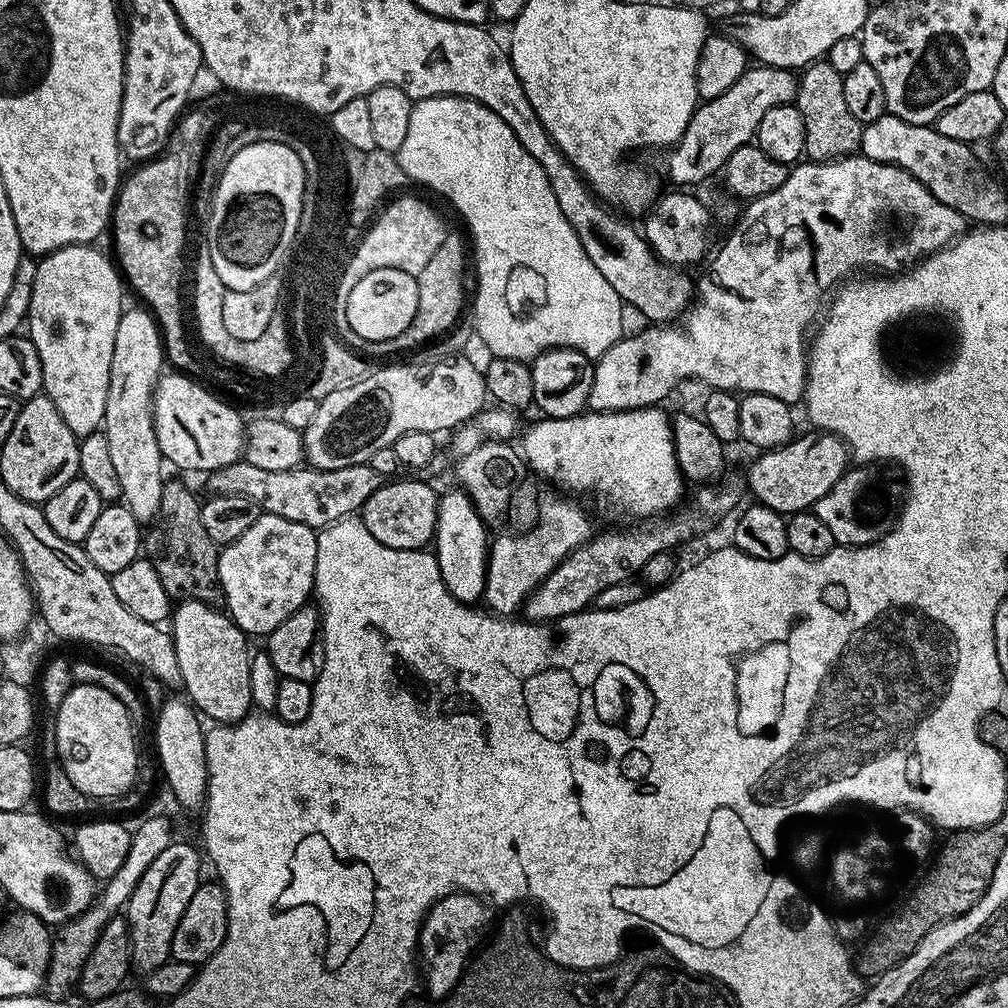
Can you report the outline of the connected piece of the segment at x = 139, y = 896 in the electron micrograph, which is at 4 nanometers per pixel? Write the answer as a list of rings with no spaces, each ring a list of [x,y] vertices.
[[[173,841],[170,847],[148,866],[124,910],[131,931],[132,964],[142,974],[152,972],[171,959],[174,930],[178,928],[187,903],[202,882],[202,854],[186,842]]]

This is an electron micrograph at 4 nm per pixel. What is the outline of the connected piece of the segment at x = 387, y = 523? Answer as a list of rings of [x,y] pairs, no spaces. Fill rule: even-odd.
[[[400,479],[381,483],[380,488],[374,490],[370,498],[366,498],[362,509],[362,519],[366,530],[370,530],[370,534],[374,534],[374,538],[378,538],[378,542],[386,546],[402,550],[423,549],[433,543],[436,534],[438,492],[431,488],[432,484],[427,479]]]

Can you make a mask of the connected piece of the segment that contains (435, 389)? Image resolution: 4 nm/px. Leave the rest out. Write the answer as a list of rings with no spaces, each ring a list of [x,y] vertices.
[[[448,358],[428,367],[411,362],[379,368],[373,371],[370,378],[334,390],[332,394],[318,401],[318,414],[314,414],[314,422],[302,429],[304,460],[311,467],[318,470],[342,470],[342,466],[369,463],[376,451],[390,448],[395,440],[402,438],[402,434],[410,430],[426,430],[433,434],[441,434],[447,428],[447,432],[455,430],[485,407],[484,373],[475,369],[465,358]]]

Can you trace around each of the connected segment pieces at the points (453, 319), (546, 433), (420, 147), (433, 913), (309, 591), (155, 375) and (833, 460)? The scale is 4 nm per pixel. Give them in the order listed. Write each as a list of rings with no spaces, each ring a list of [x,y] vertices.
[[[449,231],[445,235],[442,246],[438,246],[438,251],[430,257],[426,270],[422,270],[416,277],[416,285],[418,286],[418,310],[410,326],[406,326],[402,334],[380,343],[388,356],[395,355],[396,352],[404,352],[407,348],[419,349],[456,328],[464,312],[462,311],[464,308],[464,240],[458,233]]]
[[[660,406],[644,408],[644,416],[624,416],[622,411],[596,412],[588,410],[579,416],[571,416],[570,418],[540,418],[540,421],[533,424],[532,430],[525,432],[520,450],[527,465],[529,463],[536,473],[548,479],[545,481],[552,483],[557,489],[563,490],[565,493],[577,494],[576,492],[593,492],[606,507],[613,508],[616,512],[625,512],[628,516],[636,516],[632,518],[651,518],[659,516],[667,513],[669,510],[675,509],[677,505],[681,503],[680,495],[684,492],[684,486],[686,487],[686,479],[680,471],[678,458],[675,454],[675,438],[672,433],[672,421],[669,413],[664,413],[662,409],[663,407]]]
[[[431,96],[425,100],[417,100],[413,103],[412,113],[410,114],[410,126],[406,129],[406,139],[398,153],[398,159],[402,170],[408,175],[409,181],[417,180],[420,184],[425,184],[428,188],[433,188],[436,192],[441,192],[444,196],[452,199],[452,204],[464,215],[464,220],[468,223],[468,228],[472,231],[472,236],[476,239],[476,312],[475,333],[482,336],[486,345],[492,351],[495,358],[514,358],[531,362],[536,359],[538,354],[542,354],[551,348],[573,348],[593,362],[597,361],[606,350],[614,346],[625,335],[624,312],[626,305],[620,299],[618,290],[602,278],[598,271],[598,266],[590,262],[586,250],[582,250],[582,242],[578,242],[578,234],[574,234],[574,226],[566,222],[562,210],[558,207],[558,201],[554,199],[554,190],[550,190],[550,182],[546,178],[546,173],[526,150],[522,150],[522,142],[514,138],[514,130],[498,118],[498,114],[491,112],[486,106],[482,106],[476,100],[465,100],[462,96]]]
[[[454,892],[442,898],[428,911],[424,925],[420,927],[418,964],[419,967],[420,964],[424,967],[424,984],[428,987],[429,997],[443,998],[455,990],[474,953],[485,943],[489,935],[488,923],[492,920],[491,910],[493,911],[479,896],[471,896],[468,892]]]
[[[262,514],[258,518],[258,522],[254,522],[254,526],[250,526],[250,530],[246,530],[246,534],[242,534],[242,538],[238,538],[234,542],[230,542],[220,548],[218,578],[220,579],[222,590],[224,591],[223,603],[225,605],[228,604],[228,608],[226,607],[227,615],[231,616],[233,622],[249,637],[255,638],[255,636],[260,636],[260,638],[267,638],[274,629],[278,626],[282,626],[282,622],[286,622],[286,618],[290,618],[290,614],[294,614],[298,609],[305,607],[305,605],[309,603],[310,597],[313,595],[316,582],[316,532],[311,528],[302,526],[302,522],[290,522],[286,518]]]
[[[143,307],[131,308],[121,315],[118,334],[114,334],[114,358],[110,358],[110,390],[106,390],[102,431],[110,446],[118,483],[122,486],[120,500],[142,526],[148,526],[162,506],[162,490],[166,483],[166,461],[158,446],[152,417],[152,395],[165,371],[166,353],[156,317]]]
[[[811,430],[805,436],[797,435],[781,448],[770,448],[759,453],[760,456],[748,468],[748,488],[753,492],[755,503],[764,504],[770,510],[781,514],[807,512],[815,509],[818,498],[826,494],[842,478],[850,467],[850,449],[839,436],[831,432]]]

